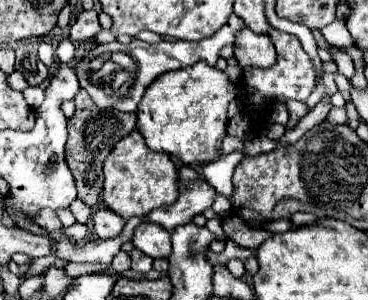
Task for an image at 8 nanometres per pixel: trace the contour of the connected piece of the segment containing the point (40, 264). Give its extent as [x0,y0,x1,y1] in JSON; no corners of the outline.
[22,253,58,281]

